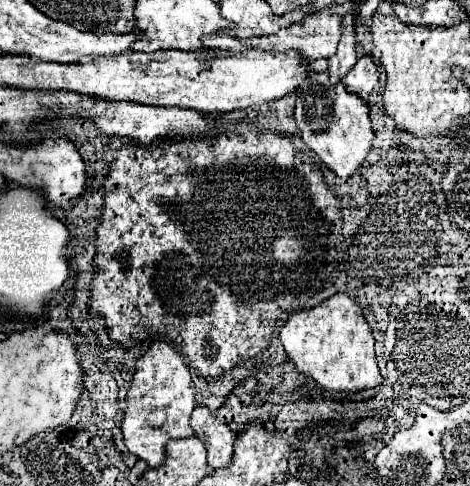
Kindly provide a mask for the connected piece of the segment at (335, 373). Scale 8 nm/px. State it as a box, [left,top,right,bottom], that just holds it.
[280,293,382,393]

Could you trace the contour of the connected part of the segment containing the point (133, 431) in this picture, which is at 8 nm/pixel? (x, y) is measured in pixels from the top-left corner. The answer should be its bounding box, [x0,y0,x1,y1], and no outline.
[122,341,196,469]

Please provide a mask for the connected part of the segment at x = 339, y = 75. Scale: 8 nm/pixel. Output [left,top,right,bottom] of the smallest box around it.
[328,11,358,85]

